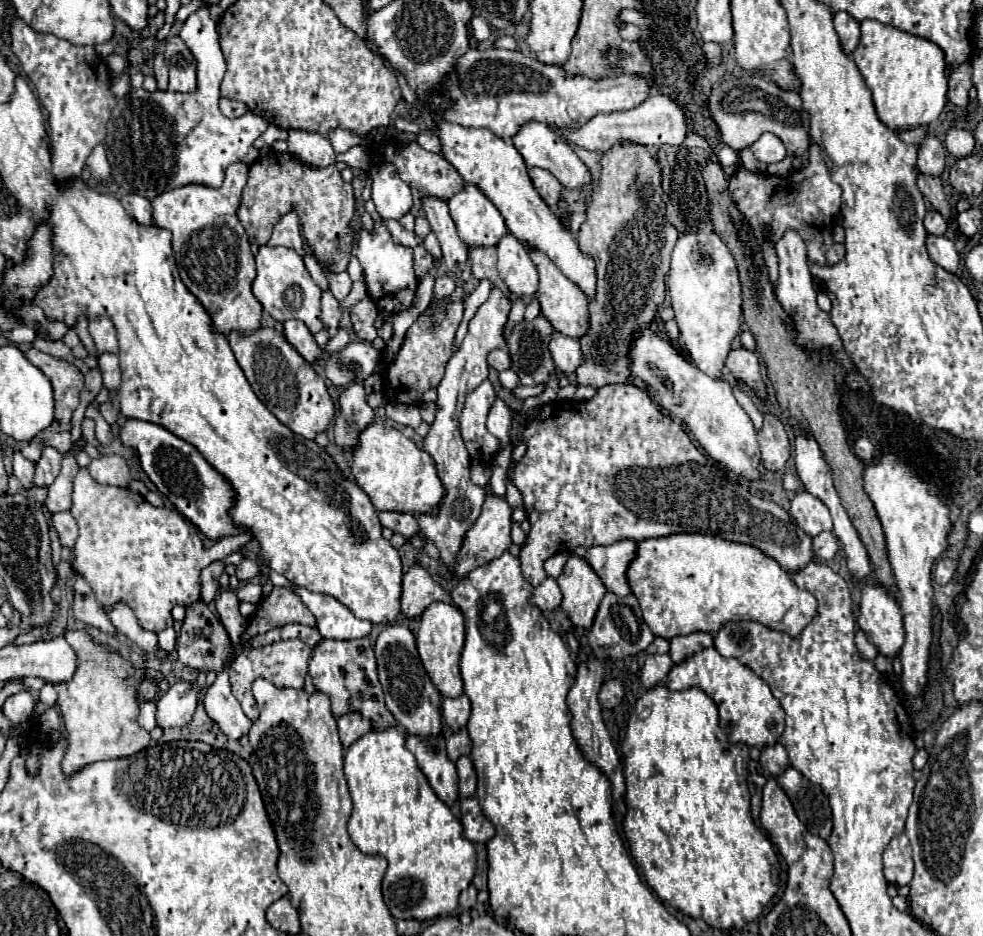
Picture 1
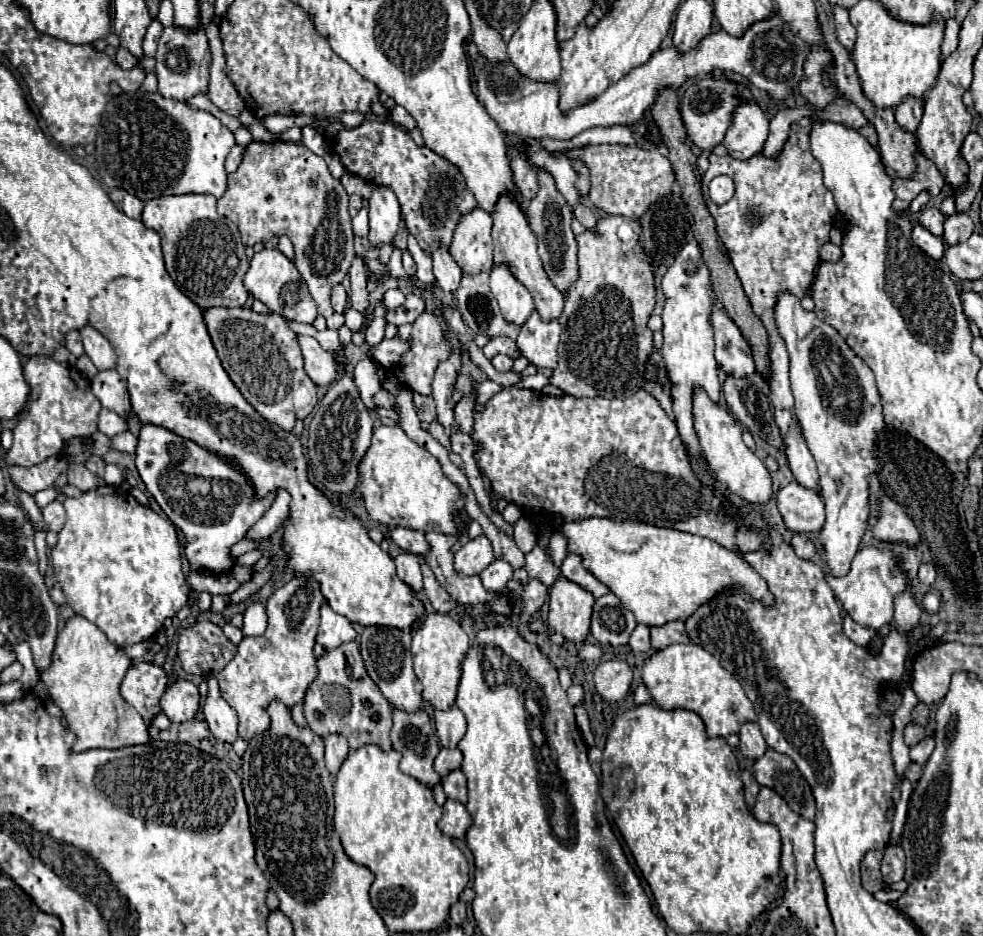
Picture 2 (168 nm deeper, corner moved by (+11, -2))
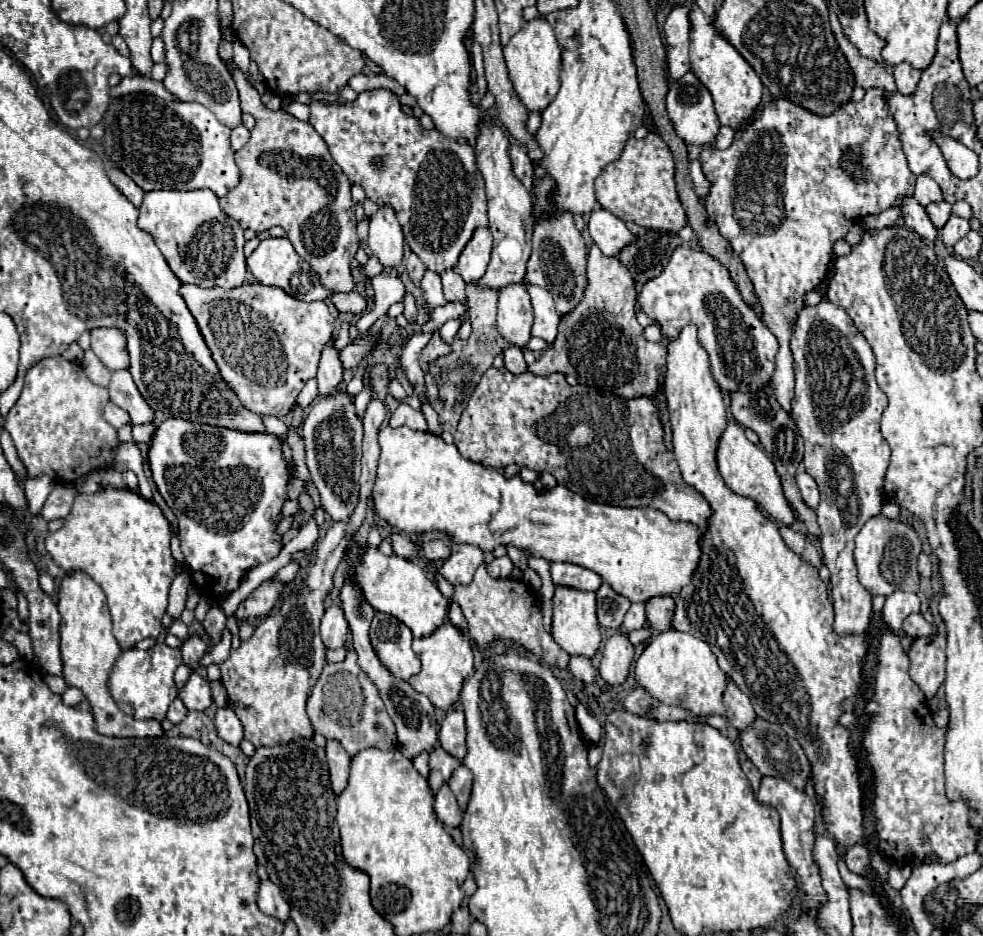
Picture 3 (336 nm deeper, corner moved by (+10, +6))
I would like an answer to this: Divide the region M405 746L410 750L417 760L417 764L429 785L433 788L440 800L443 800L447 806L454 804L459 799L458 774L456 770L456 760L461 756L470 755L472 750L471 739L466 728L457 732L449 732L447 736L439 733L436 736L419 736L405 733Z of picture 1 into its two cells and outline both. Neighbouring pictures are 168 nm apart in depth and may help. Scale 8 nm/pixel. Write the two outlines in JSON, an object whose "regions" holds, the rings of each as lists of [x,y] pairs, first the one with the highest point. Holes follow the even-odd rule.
{"regions":[[[[462,728],[457,732],[449,732],[446,736],[446,751],[447,757],[453,763],[456,763],[456,760],[461,756],[470,755],[472,750],[471,739],[467,733],[466,728]]],[[[405,733],[405,746],[417,760],[417,764],[429,785],[447,806],[459,799],[456,763],[447,757],[446,736],[419,736]]]]}

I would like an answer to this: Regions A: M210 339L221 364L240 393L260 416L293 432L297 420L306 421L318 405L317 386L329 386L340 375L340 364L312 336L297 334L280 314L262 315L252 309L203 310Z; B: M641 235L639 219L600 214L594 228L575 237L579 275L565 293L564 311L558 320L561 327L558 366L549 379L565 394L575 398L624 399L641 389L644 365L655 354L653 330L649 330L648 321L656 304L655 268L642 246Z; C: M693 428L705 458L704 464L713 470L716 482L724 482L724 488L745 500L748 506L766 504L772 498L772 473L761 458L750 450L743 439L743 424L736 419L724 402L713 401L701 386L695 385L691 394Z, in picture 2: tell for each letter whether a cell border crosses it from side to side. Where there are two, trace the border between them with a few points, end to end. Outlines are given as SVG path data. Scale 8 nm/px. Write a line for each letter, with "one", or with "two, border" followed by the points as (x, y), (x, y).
A: two, border (295, 335), (294, 340), (302, 356), (303, 370), (317, 385)
B: one
C: one

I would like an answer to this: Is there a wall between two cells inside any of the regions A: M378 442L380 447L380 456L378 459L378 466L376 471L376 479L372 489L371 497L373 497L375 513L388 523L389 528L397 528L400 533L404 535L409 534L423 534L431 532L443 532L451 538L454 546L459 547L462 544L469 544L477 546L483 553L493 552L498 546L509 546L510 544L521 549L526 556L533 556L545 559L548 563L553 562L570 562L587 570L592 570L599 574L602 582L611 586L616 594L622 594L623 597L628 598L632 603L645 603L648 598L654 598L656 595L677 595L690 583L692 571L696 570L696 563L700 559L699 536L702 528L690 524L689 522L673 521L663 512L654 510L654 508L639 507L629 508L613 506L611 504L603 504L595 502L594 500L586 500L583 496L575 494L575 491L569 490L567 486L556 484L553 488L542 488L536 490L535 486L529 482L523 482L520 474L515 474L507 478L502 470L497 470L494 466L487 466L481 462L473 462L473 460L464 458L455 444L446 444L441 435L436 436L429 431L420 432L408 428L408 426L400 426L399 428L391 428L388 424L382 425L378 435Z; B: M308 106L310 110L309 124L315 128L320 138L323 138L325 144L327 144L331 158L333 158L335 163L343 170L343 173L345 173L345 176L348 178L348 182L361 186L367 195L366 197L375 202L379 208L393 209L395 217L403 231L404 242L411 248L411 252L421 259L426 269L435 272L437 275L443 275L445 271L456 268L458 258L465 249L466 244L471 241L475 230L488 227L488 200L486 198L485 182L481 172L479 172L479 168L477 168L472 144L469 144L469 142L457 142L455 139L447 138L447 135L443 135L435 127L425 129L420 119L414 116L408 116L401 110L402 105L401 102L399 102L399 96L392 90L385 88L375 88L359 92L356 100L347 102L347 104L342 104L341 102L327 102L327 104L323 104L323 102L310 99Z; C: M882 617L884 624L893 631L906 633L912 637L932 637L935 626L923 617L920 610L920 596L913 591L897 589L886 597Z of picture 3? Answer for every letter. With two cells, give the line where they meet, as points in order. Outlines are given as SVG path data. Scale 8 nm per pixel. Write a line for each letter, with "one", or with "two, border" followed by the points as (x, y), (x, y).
A: one
B: one
C: two, border (918, 611), (913, 611), (901, 623), (901, 632)

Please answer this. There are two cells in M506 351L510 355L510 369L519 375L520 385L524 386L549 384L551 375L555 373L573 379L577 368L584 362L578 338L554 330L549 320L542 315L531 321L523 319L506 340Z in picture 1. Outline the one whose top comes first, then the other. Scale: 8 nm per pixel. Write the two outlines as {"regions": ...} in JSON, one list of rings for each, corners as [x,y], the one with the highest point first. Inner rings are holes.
{"regions":[[[[540,315],[531,321],[523,319],[513,329],[513,333],[510,333],[509,339],[506,340],[506,351],[509,351],[510,355],[510,369],[519,375],[520,385],[549,384],[551,375],[557,373],[548,347],[552,332],[554,332],[554,328],[551,327],[549,320]]],[[[554,330],[550,335],[548,347],[557,373],[571,379],[575,378],[577,368],[580,368],[584,362],[578,338],[565,336]]]]}

